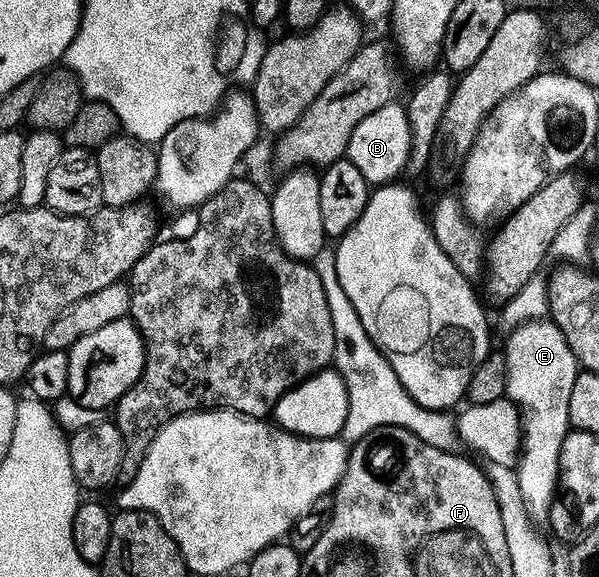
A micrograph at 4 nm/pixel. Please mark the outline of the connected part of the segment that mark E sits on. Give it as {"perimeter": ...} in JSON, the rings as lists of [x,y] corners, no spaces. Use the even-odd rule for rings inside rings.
{"perimeter":[[[553,320],[522,323],[505,340],[506,397],[518,407],[522,420],[522,453],[516,467],[518,494],[532,517],[545,519],[555,505],[554,493],[557,495],[560,490],[560,444],[571,429],[568,399],[580,367]]]}

